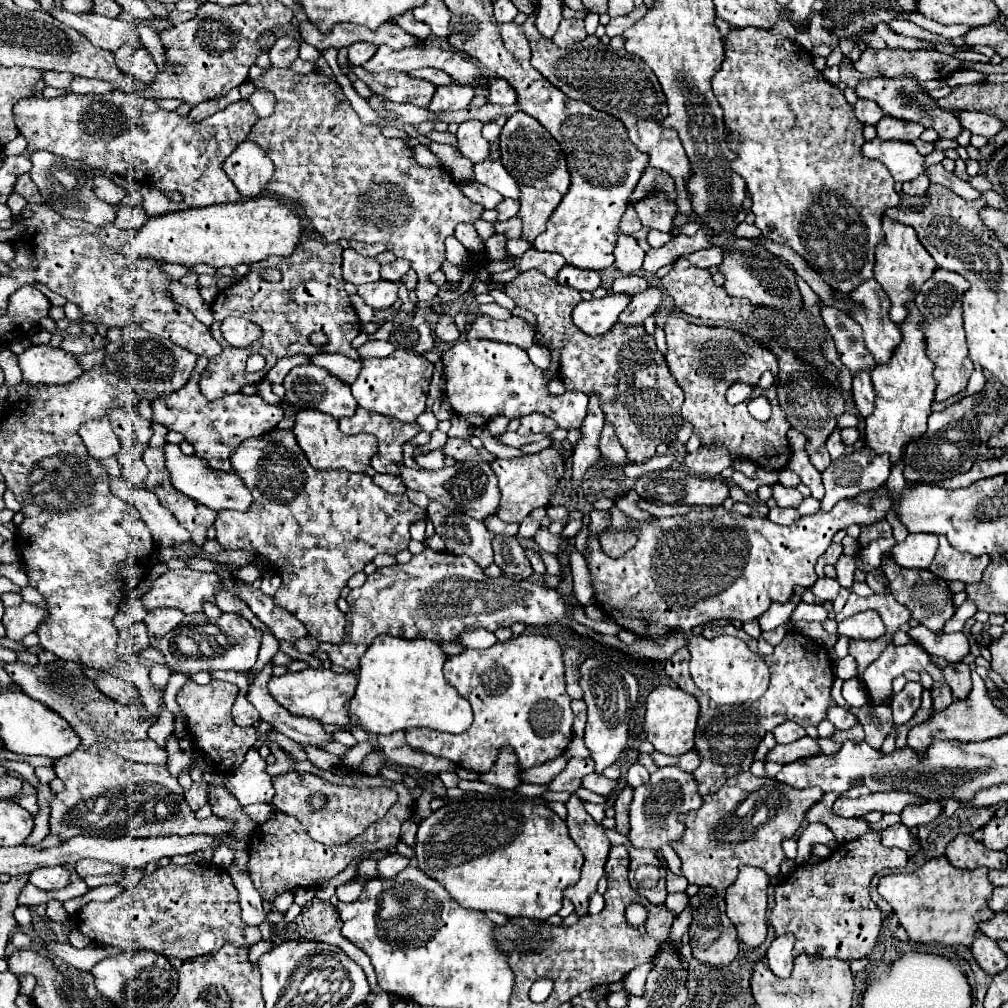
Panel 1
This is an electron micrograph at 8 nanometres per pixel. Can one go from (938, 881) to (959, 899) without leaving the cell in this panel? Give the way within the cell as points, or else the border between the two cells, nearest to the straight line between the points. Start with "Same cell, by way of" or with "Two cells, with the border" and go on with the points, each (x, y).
Same cell, by way of (951, 891)

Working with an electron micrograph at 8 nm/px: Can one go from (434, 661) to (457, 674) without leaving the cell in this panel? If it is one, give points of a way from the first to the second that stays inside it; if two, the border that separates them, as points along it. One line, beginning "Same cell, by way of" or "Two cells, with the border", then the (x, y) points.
Two cells, with the border (469, 728), (473, 723), (471, 703), (463, 695), (460, 695), (460, 692), (451, 683), (447, 682), (443, 672), (444, 665), (449, 656)

